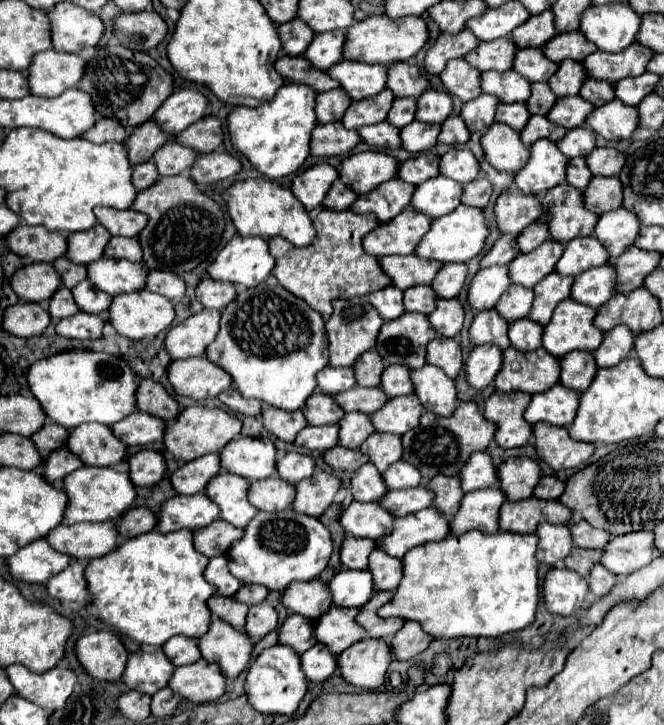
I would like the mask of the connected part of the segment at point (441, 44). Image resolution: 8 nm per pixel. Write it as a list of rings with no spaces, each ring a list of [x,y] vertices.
[[[461,30],[459,34],[441,34],[425,56],[425,68],[429,74],[441,74],[447,62],[453,58],[463,58],[471,50],[475,50],[479,40],[471,30]]]

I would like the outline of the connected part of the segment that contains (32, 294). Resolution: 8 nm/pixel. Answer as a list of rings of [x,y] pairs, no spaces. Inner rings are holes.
[[[37,262],[27,264],[19,268],[13,278],[11,286],[17,292],[17,296],[25,302],[49,302],[55,290],[61,288],[61,278],[57,278],[57,270],[53,270],[53,264],[49,262]]]

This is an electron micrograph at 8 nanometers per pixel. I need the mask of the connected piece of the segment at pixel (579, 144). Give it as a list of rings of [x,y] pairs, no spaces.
[[[573,128],[565,134],[563,140],[557,142],[559,150],[567,156],[567,158],[577,158],[577,156],[589,156],[595,150],[595,136],[589,128]]]

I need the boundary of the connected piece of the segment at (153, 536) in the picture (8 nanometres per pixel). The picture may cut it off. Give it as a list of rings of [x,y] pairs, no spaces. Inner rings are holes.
[[[151,530],[141,536],[129,538],[111,554],[91,560],[85,568],[85,578],[93,596],[93,606],[99,608],[99,616],[105,624],[139,644],[163,646],[171,636],[183,634],[191,638],[201,638],[209,630],[211,610],[207,608],[207,600],[217,594],[217,588],[211,586],[203,576],[207,564],[209,558],[199,554],[193,546],[193,530],[177,530],[169,534]]]

